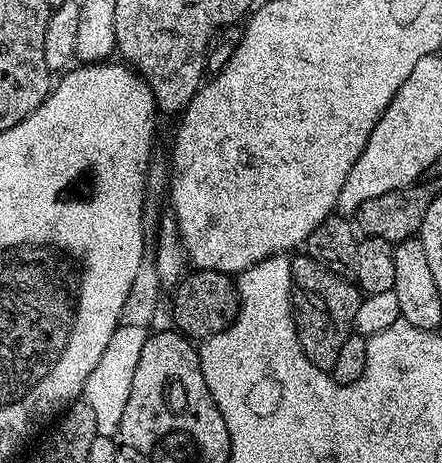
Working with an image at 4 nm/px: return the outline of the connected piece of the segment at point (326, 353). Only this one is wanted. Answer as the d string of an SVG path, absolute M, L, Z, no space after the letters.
M297 254L292 256L293 268L289 271L293 278L291 298L293 320L297 326L295 334L299 337L302 356L309 362L309 366L316 367L318 372L329 373L338 360L343 341L355 331L356 310L359 309L363 295L356 282L331 273L331 269L319 265L319 261L310 255Z

